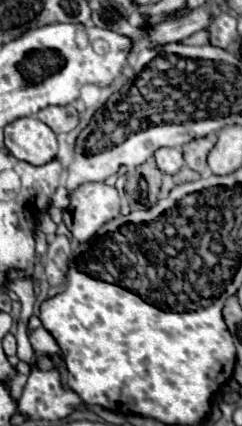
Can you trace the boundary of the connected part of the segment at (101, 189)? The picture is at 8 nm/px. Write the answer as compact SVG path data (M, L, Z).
M84 183L70 193L64 223L78 243L86 243L110 219L120 217L118 191L106 183Z

